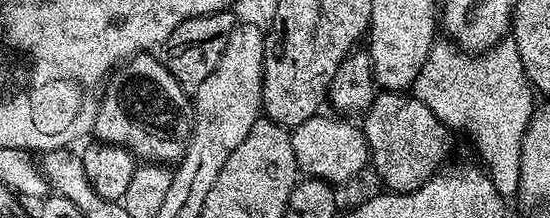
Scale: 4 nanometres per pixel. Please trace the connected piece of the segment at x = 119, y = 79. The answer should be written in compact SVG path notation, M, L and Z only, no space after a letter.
M150 52L136 54L111 73L100 98L92 134L97 141L123 146L143 163L174 164L190 145L194 107L191 95L168 72L165 61L154 56Z

